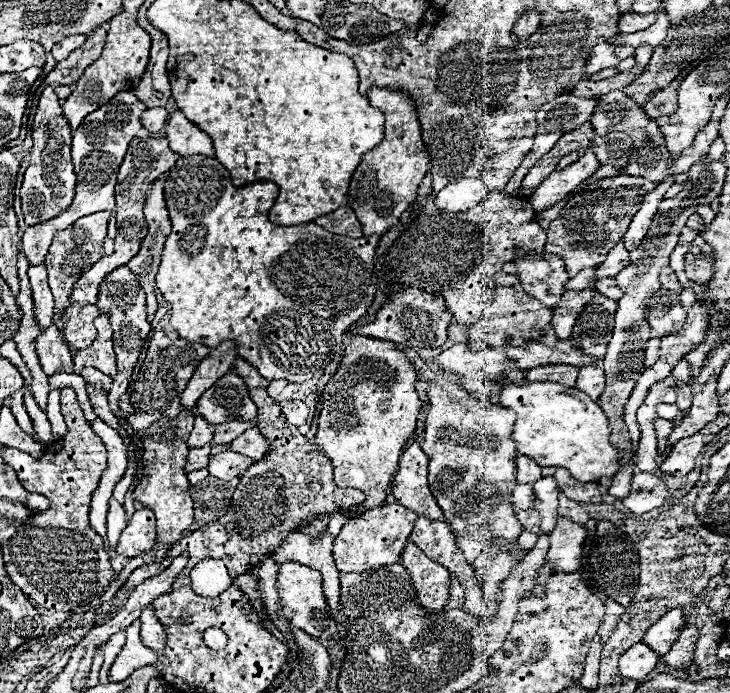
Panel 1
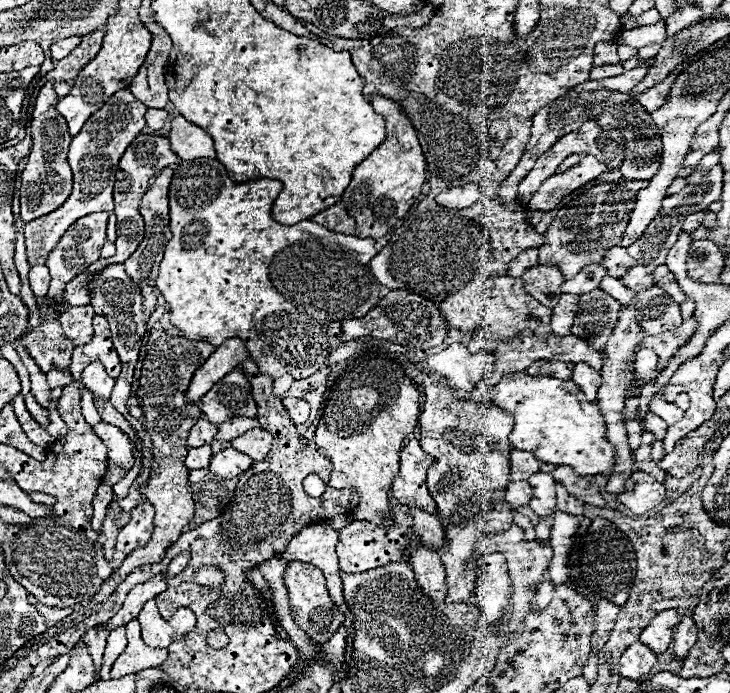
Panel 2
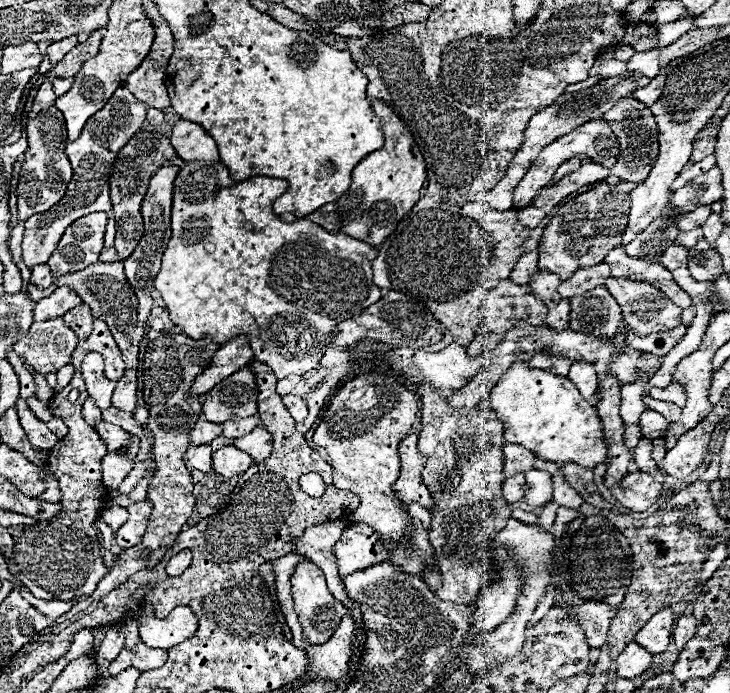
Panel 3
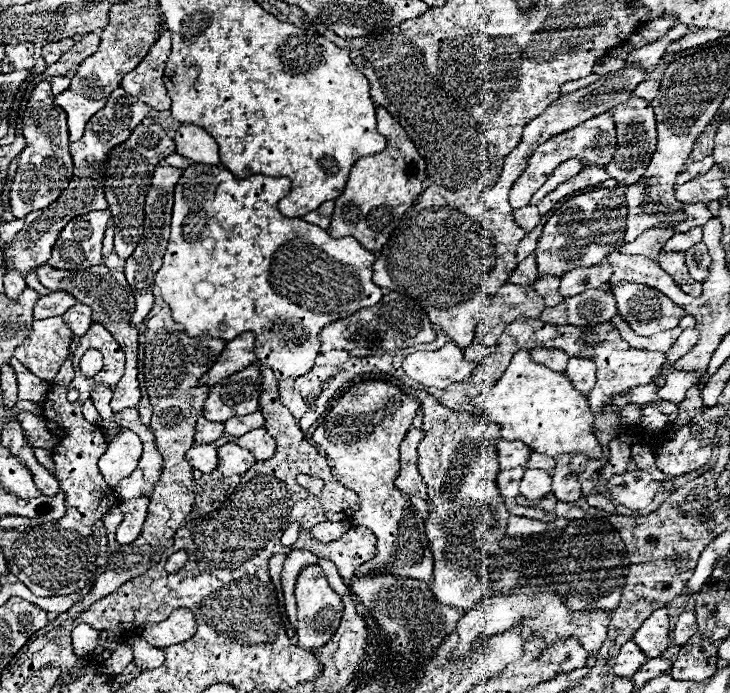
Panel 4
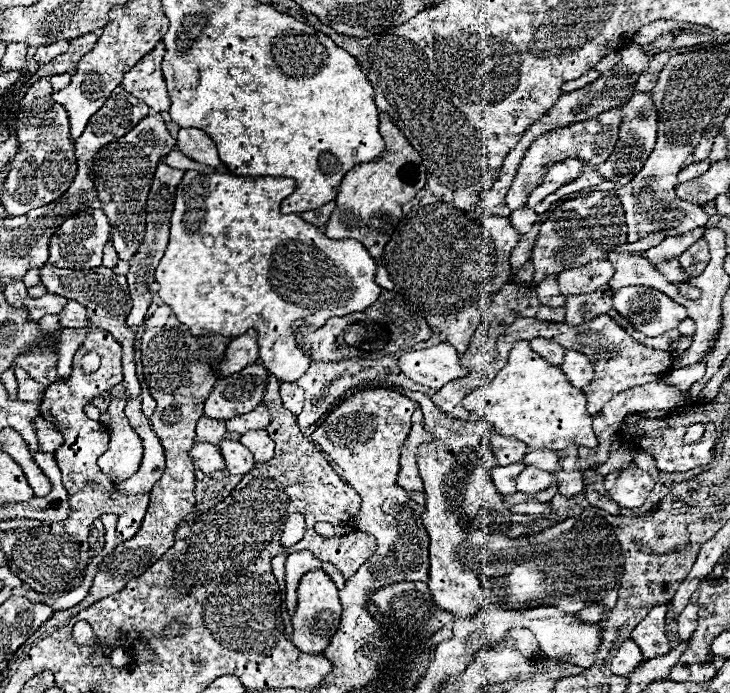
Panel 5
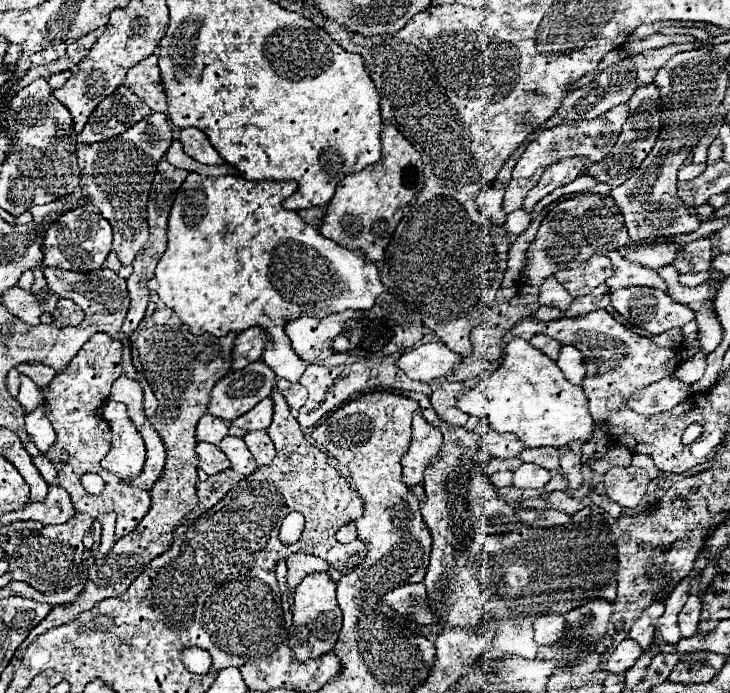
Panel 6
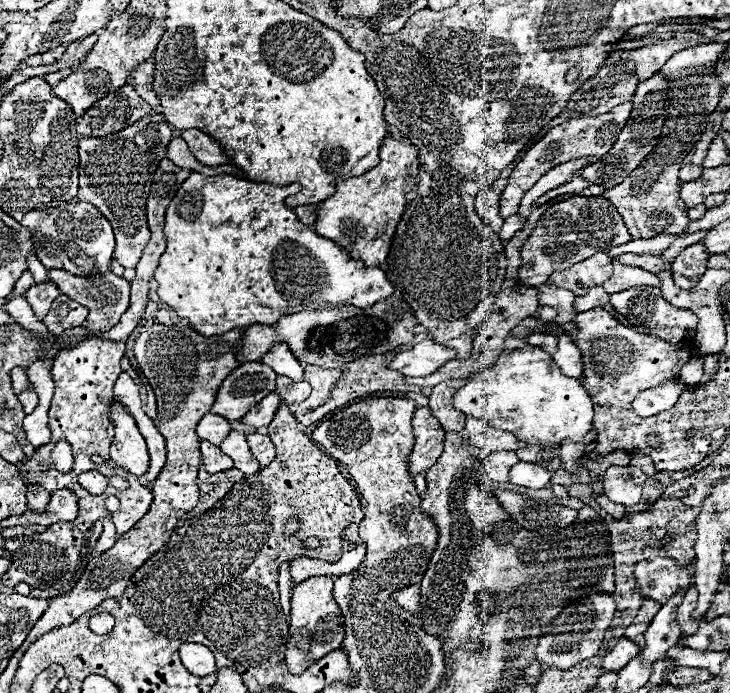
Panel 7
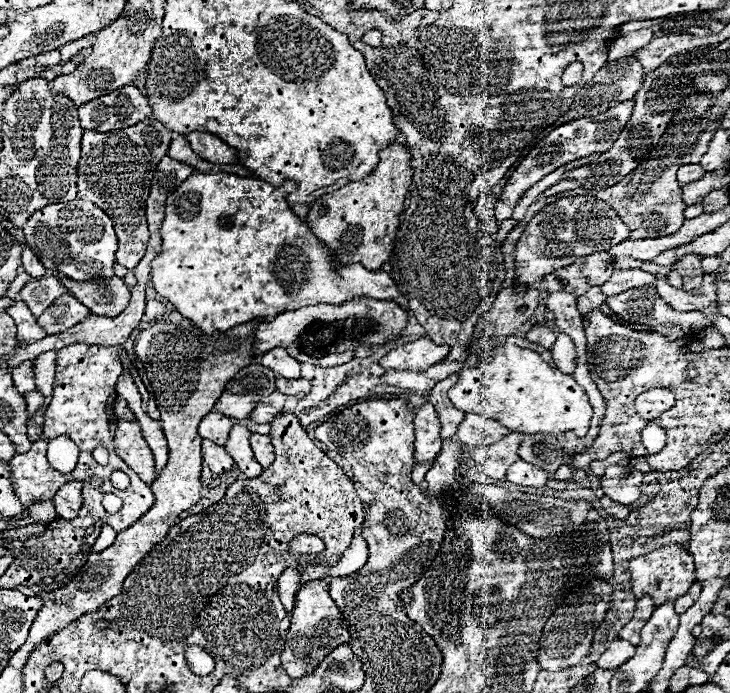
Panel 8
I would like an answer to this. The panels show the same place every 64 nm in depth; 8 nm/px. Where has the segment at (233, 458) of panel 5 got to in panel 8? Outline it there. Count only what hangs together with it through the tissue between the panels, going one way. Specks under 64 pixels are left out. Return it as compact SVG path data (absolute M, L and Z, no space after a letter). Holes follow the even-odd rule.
M234 424L232 430L230 430L230 438L228 438L224 448L236 460L238 470L242 470L248 478L256 478L256 476L262 474L262 466L256 462L256 458L252 454L250 436L252 436L252 432L246 426Z

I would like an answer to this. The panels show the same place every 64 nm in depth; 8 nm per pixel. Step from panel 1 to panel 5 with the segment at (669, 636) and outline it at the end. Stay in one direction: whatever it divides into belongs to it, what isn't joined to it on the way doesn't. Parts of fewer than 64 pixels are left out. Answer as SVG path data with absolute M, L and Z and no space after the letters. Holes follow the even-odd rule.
M666 604L654 606L648 616L632 630L630 638L640 646L644 658L656 658L660 654L670 652L670 642L664 632Z

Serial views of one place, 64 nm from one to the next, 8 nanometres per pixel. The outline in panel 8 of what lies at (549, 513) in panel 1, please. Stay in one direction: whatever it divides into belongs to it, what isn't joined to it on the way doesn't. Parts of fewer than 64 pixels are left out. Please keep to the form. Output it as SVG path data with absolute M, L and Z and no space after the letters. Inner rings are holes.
M524 460L514 462L508 472L506 472L506 480L512 484L520 484L520 486L530 486L530 488L544 488L548 474Z

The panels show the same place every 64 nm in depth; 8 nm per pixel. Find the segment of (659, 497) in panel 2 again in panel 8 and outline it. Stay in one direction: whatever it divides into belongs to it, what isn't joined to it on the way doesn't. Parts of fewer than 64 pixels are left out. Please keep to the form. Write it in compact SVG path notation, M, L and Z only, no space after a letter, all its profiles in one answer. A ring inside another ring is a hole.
M608 466L600 482L606 496L610 496L614 502L628 506L640 498L642 476L644 474L638 470L628 470L624 466Z

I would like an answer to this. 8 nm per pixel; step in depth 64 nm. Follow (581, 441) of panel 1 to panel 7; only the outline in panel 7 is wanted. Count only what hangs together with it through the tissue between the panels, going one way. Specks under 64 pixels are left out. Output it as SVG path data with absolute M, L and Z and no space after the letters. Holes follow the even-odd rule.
M512 338L510 342L512 342L512 348L506 348L498 356L496 364L468 376L466 384L454 392L454 408L468 416L484 418L492 422L498 430L508 430L524 442L542 444L542 442L554 440L554 444L560 444L566 438L582 440L590 432L592 416L594 416L594 408L584 386L578 380L564 376L560 368L556 366L556 362L552 360L552 356L546 354L542 348L532 346L518 338Z

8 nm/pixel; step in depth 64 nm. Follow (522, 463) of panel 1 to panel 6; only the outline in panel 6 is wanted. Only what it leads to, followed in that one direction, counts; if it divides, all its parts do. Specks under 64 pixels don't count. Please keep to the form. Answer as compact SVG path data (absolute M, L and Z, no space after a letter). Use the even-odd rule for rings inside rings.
M478 420L478 424L474 426L474 432L480 434L478 446L488 450L496 458L512 458L512 456L518 456L526 448L524 442L520 442L514 434L498 434L484 420Z

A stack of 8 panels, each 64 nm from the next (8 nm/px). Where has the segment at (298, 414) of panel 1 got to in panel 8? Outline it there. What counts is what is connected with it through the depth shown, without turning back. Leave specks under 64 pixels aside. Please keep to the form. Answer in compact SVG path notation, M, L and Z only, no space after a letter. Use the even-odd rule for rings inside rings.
M278 378L276 380L276 388L278 392L282 394L288 394L288 396L306 396L310 392L310 382L304 380L304 378L298 378L298 380L288 380L288 378Z

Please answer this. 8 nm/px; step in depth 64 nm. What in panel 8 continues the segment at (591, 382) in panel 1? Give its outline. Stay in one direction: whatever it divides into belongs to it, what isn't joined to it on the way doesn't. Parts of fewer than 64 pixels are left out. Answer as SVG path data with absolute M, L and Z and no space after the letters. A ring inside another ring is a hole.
M558 334L554 346L552 346L552 358L554 364L564 372L564 374L574 374L576 368L576 348L574 342L568 334Z

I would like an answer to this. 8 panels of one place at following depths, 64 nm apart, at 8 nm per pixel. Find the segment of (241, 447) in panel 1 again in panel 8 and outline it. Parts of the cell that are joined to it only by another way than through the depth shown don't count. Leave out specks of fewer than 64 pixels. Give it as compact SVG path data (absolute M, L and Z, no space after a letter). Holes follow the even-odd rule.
M252 434L250 442L252 442L252 450L254 450L256 460L258 460L264 468L268 468L268 466L274 462L274 448L272 448L270 436L268 436L268 434Z

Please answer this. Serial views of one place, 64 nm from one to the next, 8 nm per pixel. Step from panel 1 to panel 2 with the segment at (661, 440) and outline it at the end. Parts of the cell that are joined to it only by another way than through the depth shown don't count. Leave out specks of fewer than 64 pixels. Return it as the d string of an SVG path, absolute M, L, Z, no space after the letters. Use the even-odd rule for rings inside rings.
M646 414L644 416L644 420L642 420L642 424L644 424L644 428L648 430L648 432L652 432L656 438L664 438L664 434L666 434L666 428L668 428L668 424L660 418L660 416L656 416L656 414Z

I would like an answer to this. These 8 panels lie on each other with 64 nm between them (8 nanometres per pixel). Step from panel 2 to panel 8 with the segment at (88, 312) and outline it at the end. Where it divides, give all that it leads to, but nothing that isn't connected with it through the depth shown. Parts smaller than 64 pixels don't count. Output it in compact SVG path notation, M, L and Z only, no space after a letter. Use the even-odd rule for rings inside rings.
M64 294L60 298L56 298L48 310L44 310L36 322L44 328L44 332L50 336L50 334L60 334L68 328L72 328L74 324L82 322L86 316L88 316L88 308L84 304L80 304L74 296L70 294Z

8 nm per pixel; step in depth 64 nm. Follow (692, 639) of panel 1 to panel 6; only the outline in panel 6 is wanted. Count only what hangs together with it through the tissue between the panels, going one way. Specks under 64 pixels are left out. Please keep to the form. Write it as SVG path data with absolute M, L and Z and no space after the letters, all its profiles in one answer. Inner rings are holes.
M690 594L684 608L678 614L678 626L682 632L682 638L690 638L696 634L698 624L700 622L700 596L698 594Z

